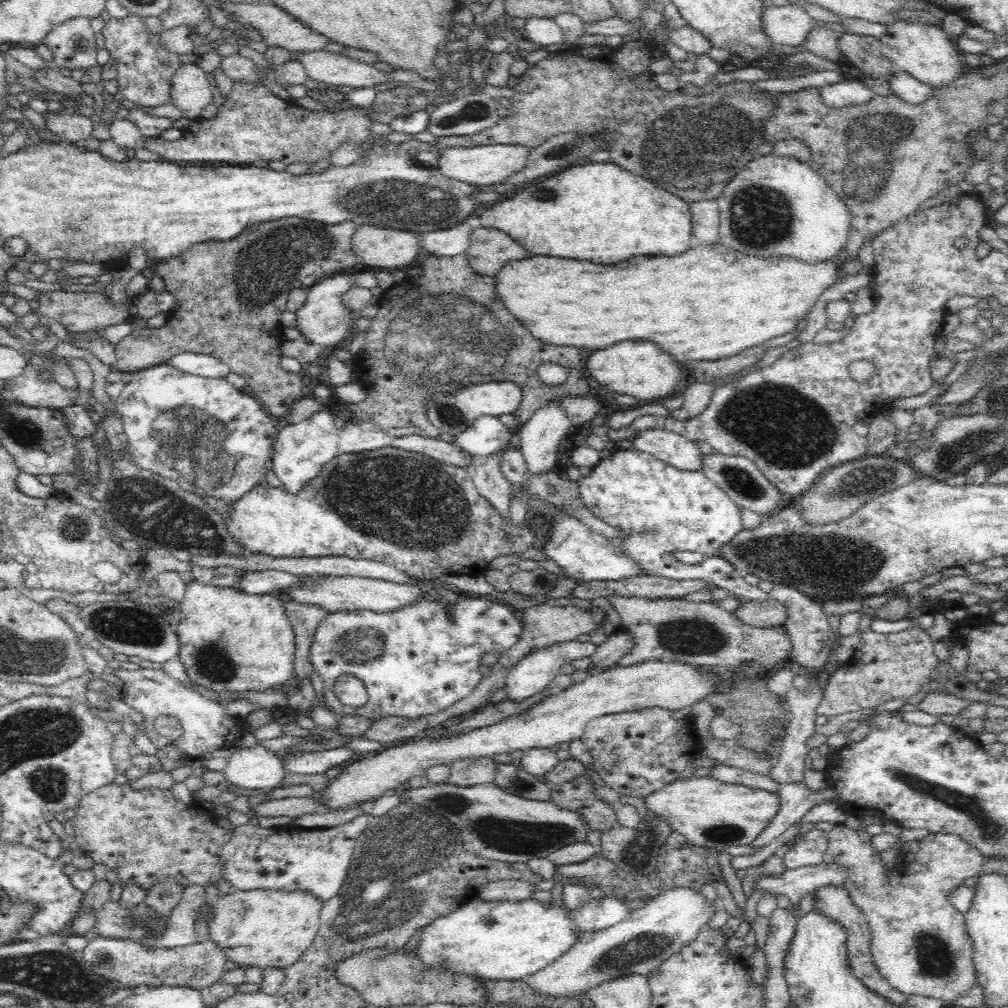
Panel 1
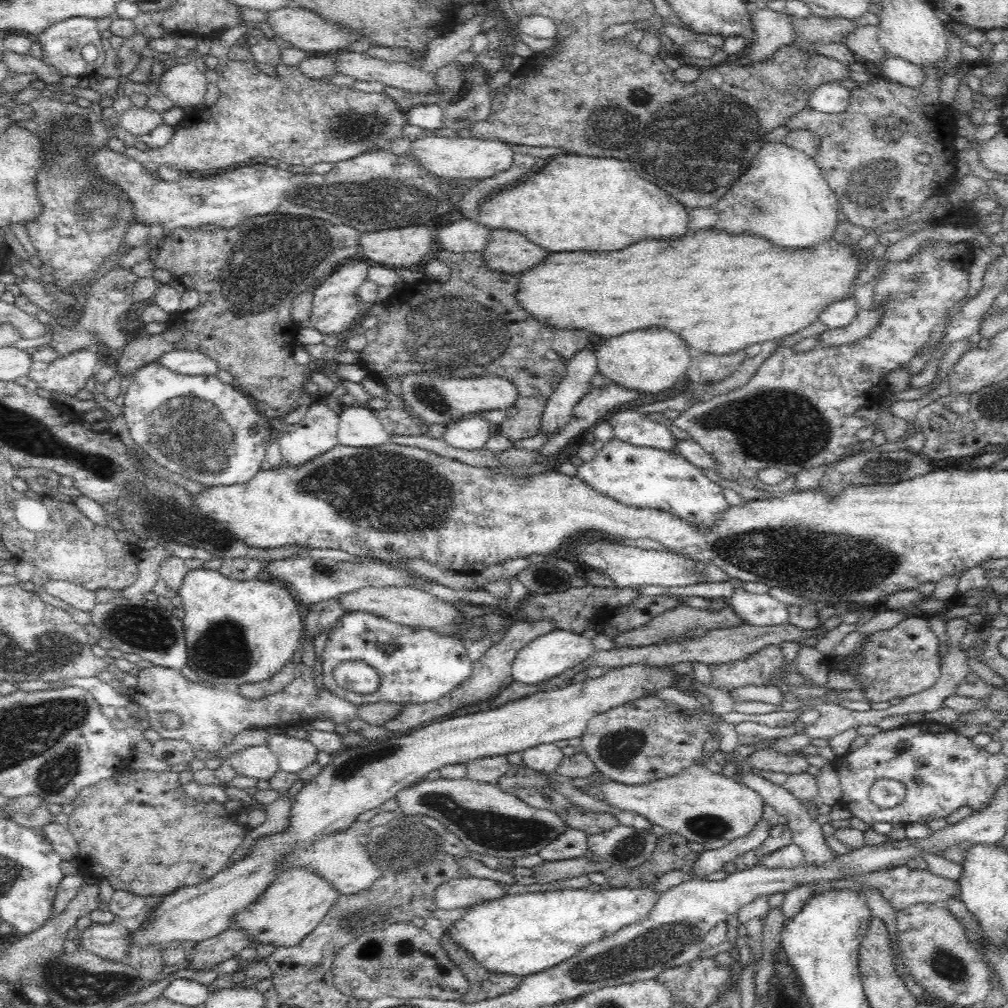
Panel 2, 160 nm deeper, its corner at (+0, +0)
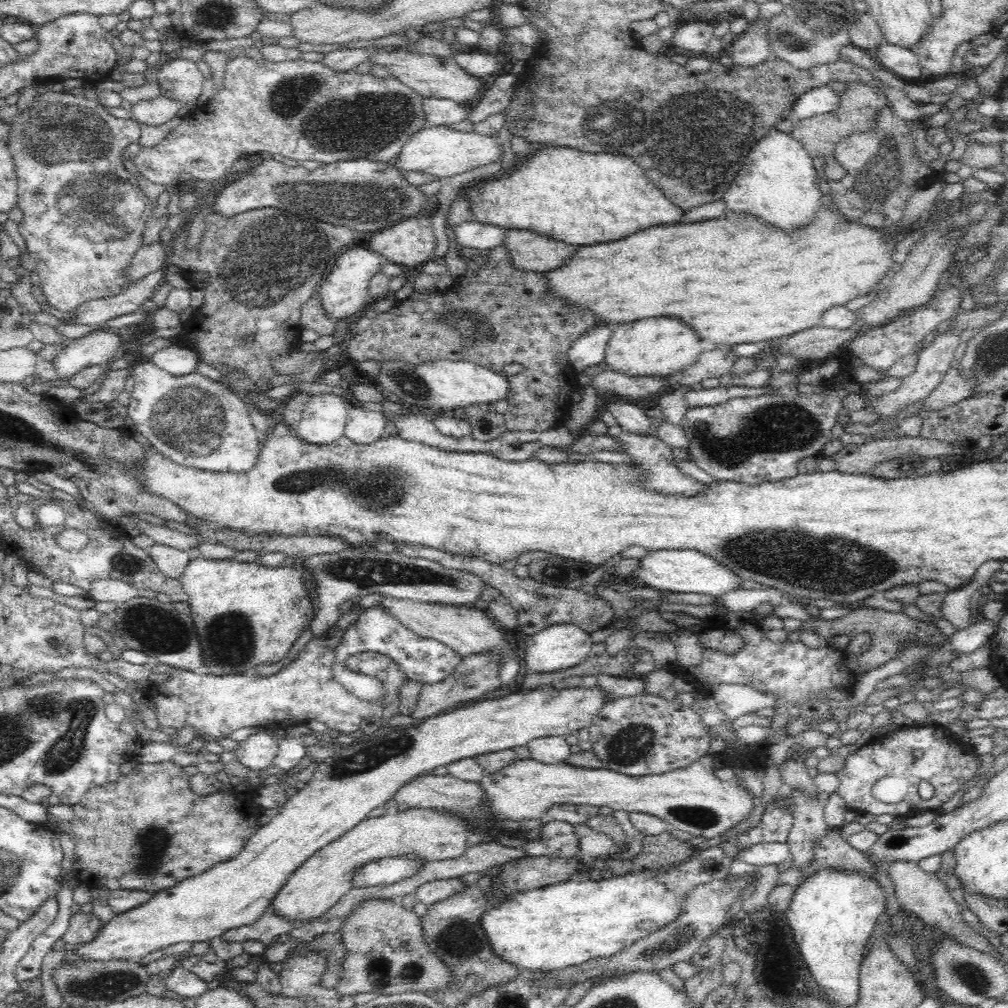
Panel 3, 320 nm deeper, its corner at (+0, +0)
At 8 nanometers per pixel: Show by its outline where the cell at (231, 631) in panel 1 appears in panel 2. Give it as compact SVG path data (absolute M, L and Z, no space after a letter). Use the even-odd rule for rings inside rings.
M203 566L186 572L177 593L182 597L185 610L182 621L186 635L187 666L196 672L202 682L238 686L244 682L266 680L282 670L282 666L297 654L297 648L303 641L303 605L282 581L274 581L266 576L234 580L219 570Z

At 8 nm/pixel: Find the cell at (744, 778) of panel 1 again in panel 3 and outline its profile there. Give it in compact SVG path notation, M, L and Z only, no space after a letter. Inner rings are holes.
M837 828L828 832L814 848L814 859L822 868L839 868L850 872L863 872L874 878L874 866L864 853L850 846L845 839L842 839Z

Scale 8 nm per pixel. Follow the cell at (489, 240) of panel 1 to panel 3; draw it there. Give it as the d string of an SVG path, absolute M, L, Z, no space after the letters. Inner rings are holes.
M507 229L504 242L518 270L546 272L566 264L579 245L554 240L530 230Z

